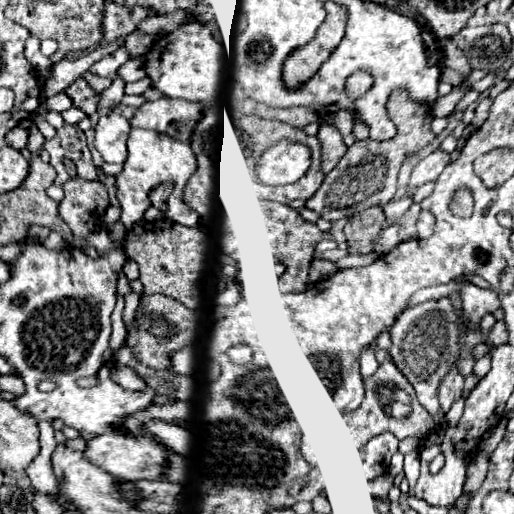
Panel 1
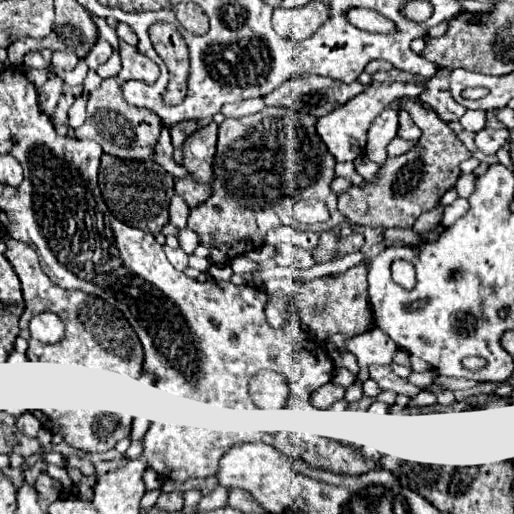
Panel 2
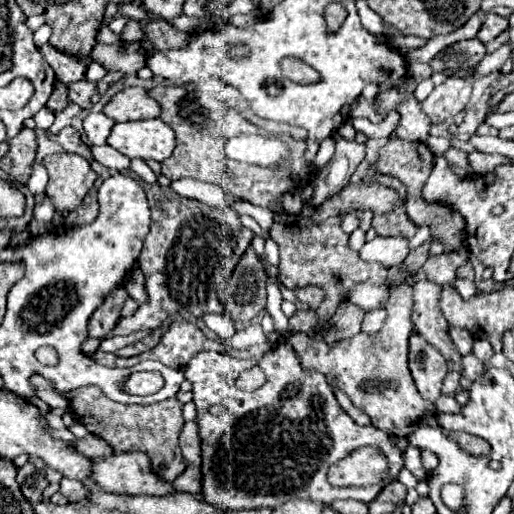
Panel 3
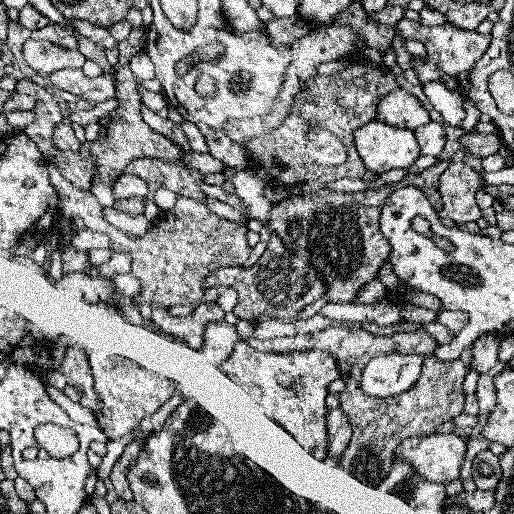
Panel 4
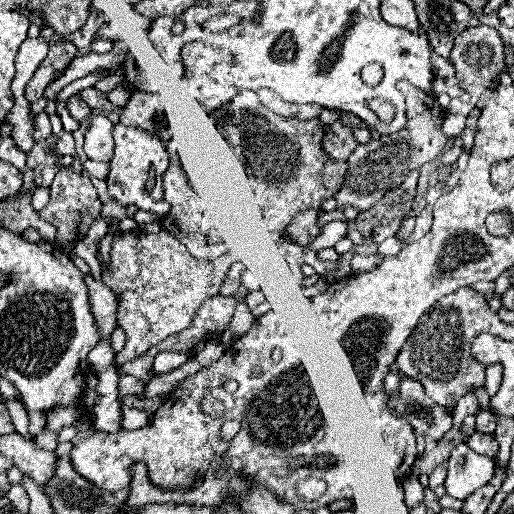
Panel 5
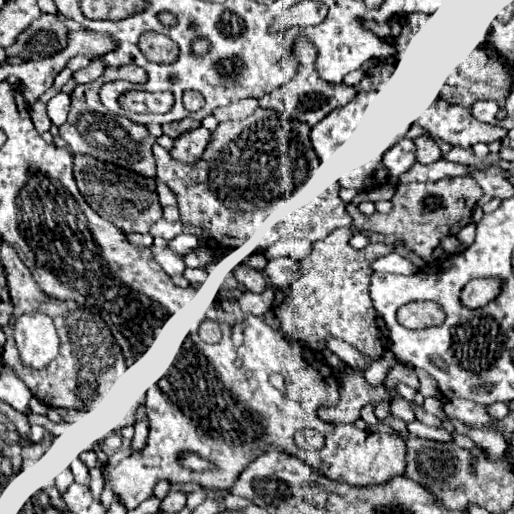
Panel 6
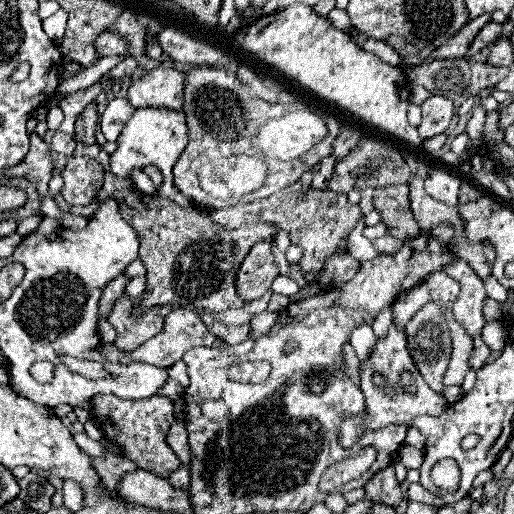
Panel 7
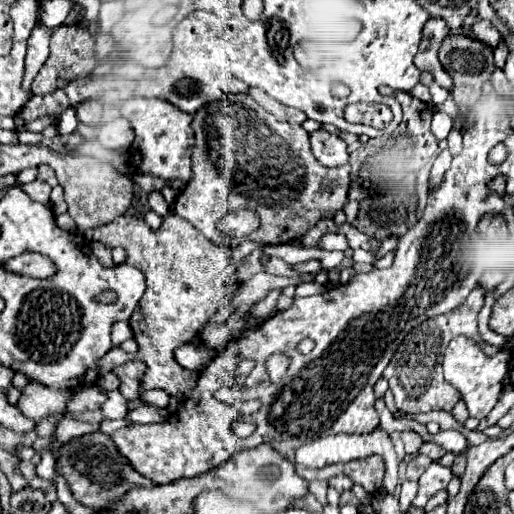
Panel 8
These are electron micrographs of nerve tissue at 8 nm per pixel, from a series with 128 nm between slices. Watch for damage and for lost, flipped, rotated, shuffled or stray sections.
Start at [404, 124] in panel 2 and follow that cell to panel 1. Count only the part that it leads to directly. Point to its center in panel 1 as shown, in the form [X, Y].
[84, 98]

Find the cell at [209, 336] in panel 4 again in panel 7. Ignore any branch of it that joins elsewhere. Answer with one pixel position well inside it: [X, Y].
[386, 404]

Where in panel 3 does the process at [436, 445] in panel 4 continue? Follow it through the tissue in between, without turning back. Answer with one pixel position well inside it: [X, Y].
[126, 473]

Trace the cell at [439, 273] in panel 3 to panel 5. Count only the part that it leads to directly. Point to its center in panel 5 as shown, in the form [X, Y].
[511, 297]

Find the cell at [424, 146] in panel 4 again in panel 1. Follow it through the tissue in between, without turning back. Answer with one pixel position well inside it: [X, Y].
[111, 135]

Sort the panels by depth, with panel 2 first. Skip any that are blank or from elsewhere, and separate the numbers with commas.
2, 6, 8, 5, 1, 7, 3, 4

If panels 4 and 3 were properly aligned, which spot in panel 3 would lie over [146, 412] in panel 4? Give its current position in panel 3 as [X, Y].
[355, 397]

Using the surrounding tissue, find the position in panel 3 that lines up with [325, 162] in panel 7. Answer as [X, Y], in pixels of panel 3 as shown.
[315, 194]

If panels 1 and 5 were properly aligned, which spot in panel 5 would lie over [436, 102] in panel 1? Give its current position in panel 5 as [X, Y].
[435, 109]

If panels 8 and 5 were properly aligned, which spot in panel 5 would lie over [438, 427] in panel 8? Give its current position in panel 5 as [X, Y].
[468, 420]

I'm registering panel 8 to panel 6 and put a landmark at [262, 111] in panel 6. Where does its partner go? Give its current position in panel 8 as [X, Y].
[249, 104]

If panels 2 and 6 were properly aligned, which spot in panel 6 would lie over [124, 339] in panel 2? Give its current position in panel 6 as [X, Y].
[113, 347]

